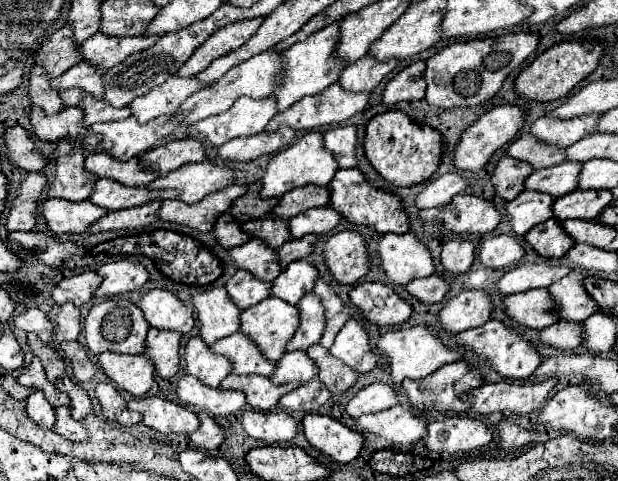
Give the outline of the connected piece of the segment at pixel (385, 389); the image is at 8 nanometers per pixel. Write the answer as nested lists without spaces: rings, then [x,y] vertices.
[[[376,382],[376,384],[370,384],[370,386],[362,388],[346,404],[346,412],[352,418],[360,418],[362,414],[372,414],[372,412],[388,410],[388,408],[392,408],[396,404],[398,404],[396,390],[390,384],[386,384],[386,382]]]

